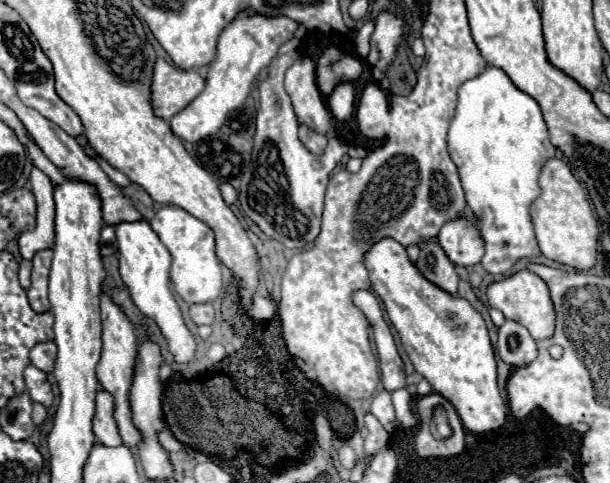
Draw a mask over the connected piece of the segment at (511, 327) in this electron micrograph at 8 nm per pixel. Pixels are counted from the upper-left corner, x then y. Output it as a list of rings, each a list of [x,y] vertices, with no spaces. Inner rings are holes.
[[[510,319],[498,329],[496,349],[498,349],[500,359],[514,369],[526,367],[538,355],[536,341],[528,333],[528,329],[516,321],[510,321]]]

